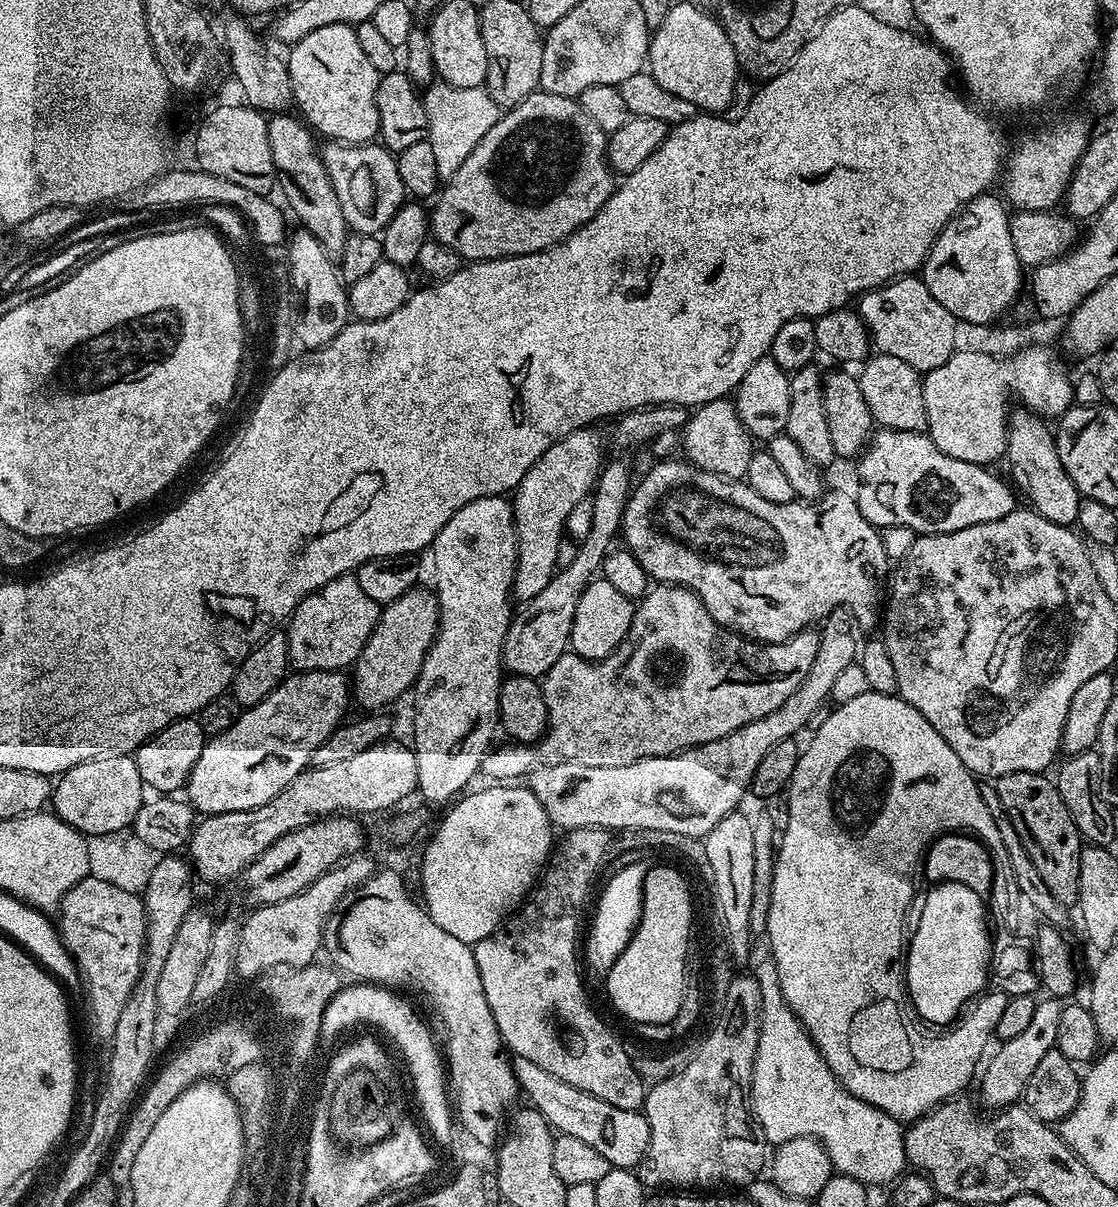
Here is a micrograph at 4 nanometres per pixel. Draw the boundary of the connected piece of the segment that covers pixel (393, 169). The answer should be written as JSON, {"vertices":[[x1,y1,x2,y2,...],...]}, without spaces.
{"vertices":[[376,142,366,144,325,143,322,148,326,174,330,174,330,182,334,186,334,194,338,194,338,203,342,205,342,214,346,214,346,222,352,232,383,233,384,227,394,218,394,214,406,203,406,193,402,186,402,178,398,178,396,156,387,148]]}

